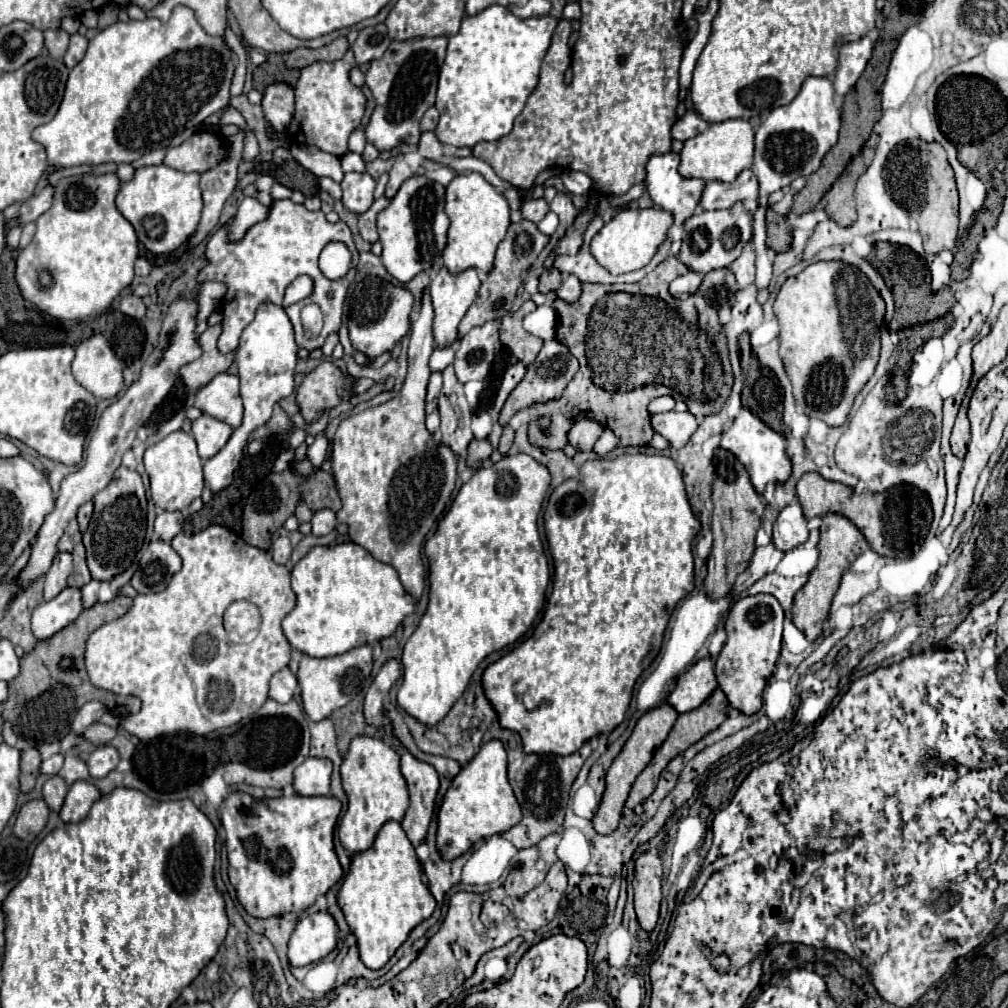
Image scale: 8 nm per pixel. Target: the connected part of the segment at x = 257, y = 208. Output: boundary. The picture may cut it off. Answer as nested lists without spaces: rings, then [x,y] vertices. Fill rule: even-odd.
[[[244,197],[244,201],[238,207],[234,225],[230,227],[230,239],[232,241],[242,239],[242,235],[246,233],[246,229],[250,225],[254,225],[266,217],[266,211],[268,211],[268,207],[264,207],[260,201],[256,201],[252,197]]]

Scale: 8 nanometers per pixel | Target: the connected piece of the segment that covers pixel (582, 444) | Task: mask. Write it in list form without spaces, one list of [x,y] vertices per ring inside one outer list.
[[[582,419],[578,423],[574,423],[574,427],[568,433],[568,441],[570,445],[574,445],[580,451],[592,451],[596,439],[602,435],[604,427],[598,421],[592,419]]]

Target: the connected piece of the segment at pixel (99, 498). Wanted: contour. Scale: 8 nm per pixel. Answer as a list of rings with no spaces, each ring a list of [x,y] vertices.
[[[120,467],[114,473],[112,483],[94,497],[94,515],[92,515],[92,501],[84,503],[78,509],[78,523],[80,523],[80,531],[86,531],[84,547],[92,577],[100,581],[110,581],[114,575],[122,573],[134,561],[146,535],[146,495],[144,495],[142,477],[134,469]]]

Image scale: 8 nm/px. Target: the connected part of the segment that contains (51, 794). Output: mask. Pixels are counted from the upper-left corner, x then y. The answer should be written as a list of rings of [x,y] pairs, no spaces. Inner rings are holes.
[[[54,775],[54,777],[50,777],[50,779],[44,783],[44,789],[42,789],[44,801],[48,803],[50,809],[60,811],[60,807],[62,807],[62,803],[64,803],[64,797],[66,797],[66,791],[68,791],[66,781],[64,781],[60,775]]]

